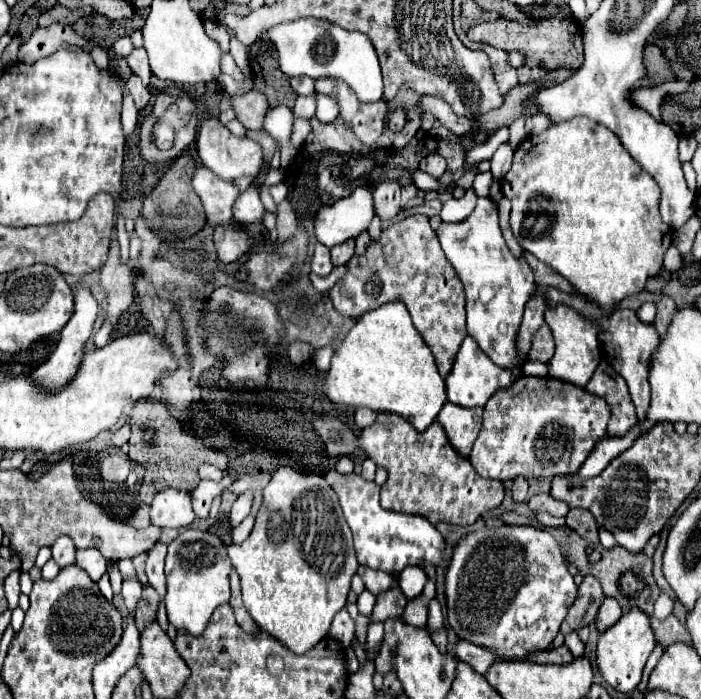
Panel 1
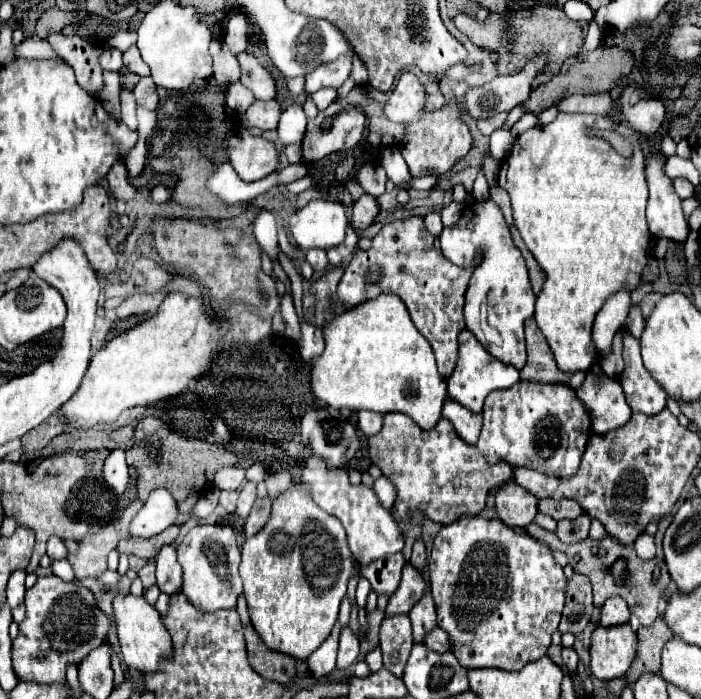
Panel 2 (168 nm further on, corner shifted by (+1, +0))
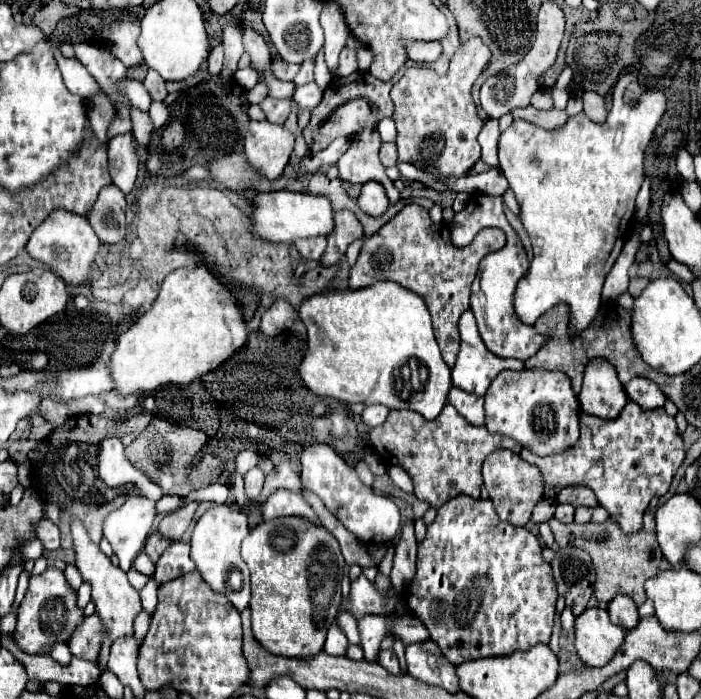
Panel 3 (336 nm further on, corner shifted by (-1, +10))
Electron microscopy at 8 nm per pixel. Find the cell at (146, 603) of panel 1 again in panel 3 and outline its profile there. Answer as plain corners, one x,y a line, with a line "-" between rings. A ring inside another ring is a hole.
153,531
153,533
149,535
143,551
149,555
149,559
151,559
153,563
157,563
159,557
163,555
163,551
165,551
167,547
169,547
169,541
167,541
167,539
161,539
161,537
157,535
157,531

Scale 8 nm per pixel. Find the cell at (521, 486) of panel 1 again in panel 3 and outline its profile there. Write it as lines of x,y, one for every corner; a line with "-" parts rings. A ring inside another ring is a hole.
497,449
493,451
482,465
483,485
489,491
489,497
501,517
501,521
507,521
511,525
527,525
531,521
531,513
535,505
543,499
543,481
537,467
523,461
519,455

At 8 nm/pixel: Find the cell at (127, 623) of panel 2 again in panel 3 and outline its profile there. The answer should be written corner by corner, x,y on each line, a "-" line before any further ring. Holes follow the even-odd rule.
75,517
71,519
71,533
73,533
73,547
75,547
75,553
77,553
77,563
75,565
81,571
83,581
89,581
91,583
91,587
93,587
91,589
91,599
95,601
97,613
101,615
101,619
103,619
103,623
107,627
105,647
102,647
100,651
100,662
98,663
99,670
102,673
107,669
111,643
115,639
119,639
119,635
123,635
123,637
133,635
133,623
135,623
137,615
143,611
143,607
141,607
139,591
133,589
131,583
127,581
127,573
111,563
111,559
89,539
85,527

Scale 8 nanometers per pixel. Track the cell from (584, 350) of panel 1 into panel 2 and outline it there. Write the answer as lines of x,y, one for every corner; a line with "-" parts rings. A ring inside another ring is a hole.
643,99
637,105
623,107
625,123
613,123
611,117
583,115
583,113
559,113
549,125
539,125
517,135
511,153
501,163
499,185
509,193
515,225
533,253
539,267
545,271
543,289
537,293
535,301
535,321
551,345
557,365
567,371
587,371
593,365
597,349
591,339
591,329
597,311
603,307
605,299
619,291
621,287
635,289
639,285
639,275
651,257
653,237
647,231
645,205
647,205
647,179
645,179
645,155
641,151
637,135
653,137
665,121
665,105
661,99
-
617,129
627,131
633,139
633,157
621,157
605,139
593,135
591,131

